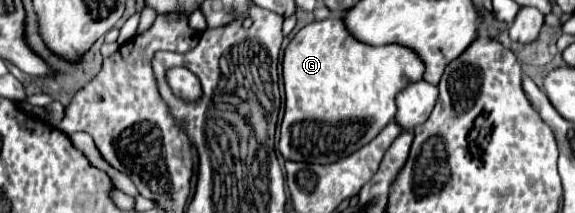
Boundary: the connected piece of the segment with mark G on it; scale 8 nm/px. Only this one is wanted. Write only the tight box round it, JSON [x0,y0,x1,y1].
[279,17,425,163]

